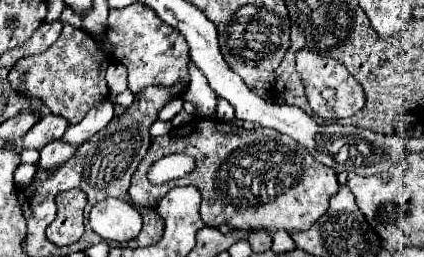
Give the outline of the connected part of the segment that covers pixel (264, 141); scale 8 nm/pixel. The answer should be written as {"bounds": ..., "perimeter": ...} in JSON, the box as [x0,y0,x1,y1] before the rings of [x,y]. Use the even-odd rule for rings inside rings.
{"bounds":[129,118,339,230],"perimeter":[[[195,118],[175,132],[155,138],[147,156],[133,174],[129,196],[135,206],[155,206],[173,186],[195,186],[201,192],[201,218],[207,226],[229,224],[247,230],[307,230],[327,208],[331,196],[339,192],[333,168],[317,164],[309,150],[273,128],[255,126],[251,130],[231,126],[221,120]],[[167,154],[189,154],[197,160],[195,172],[181,180],[153,186],[147,180],[149,166]]]}

